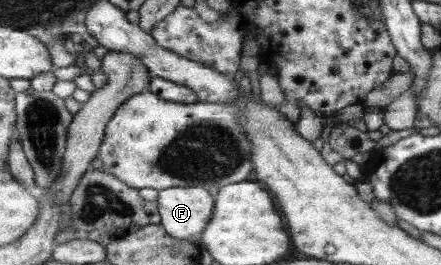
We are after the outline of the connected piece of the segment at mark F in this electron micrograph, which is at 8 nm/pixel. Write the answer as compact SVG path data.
M203 187L163 189L157 200L160 224L175 238L199 244L214 216L215 200Z

